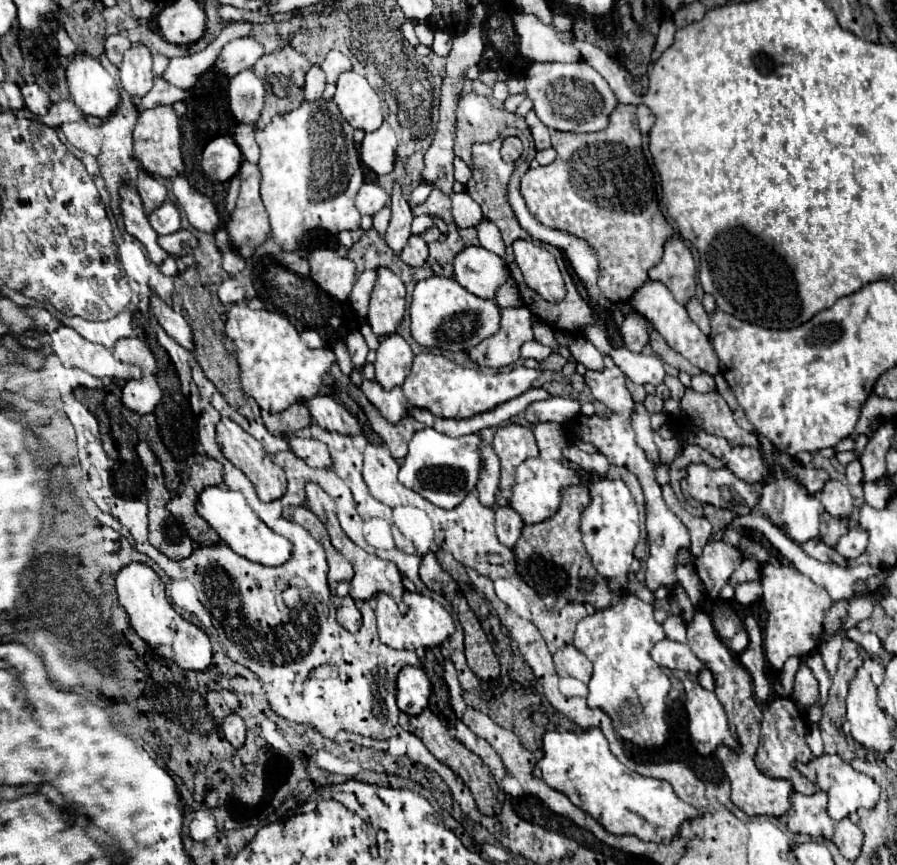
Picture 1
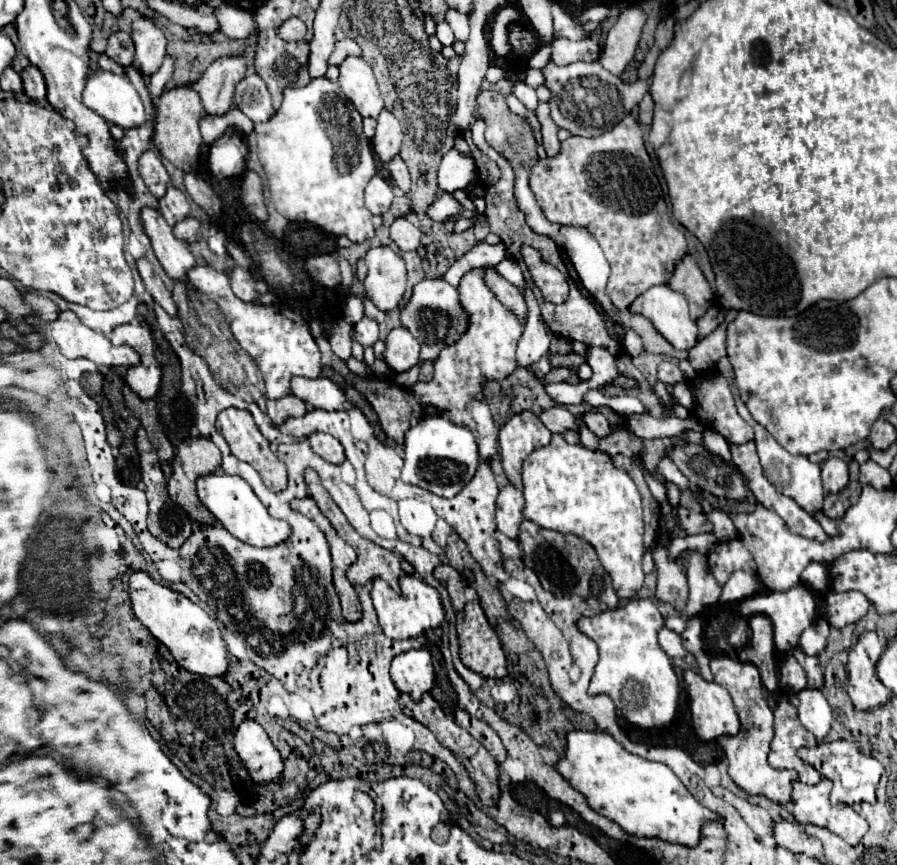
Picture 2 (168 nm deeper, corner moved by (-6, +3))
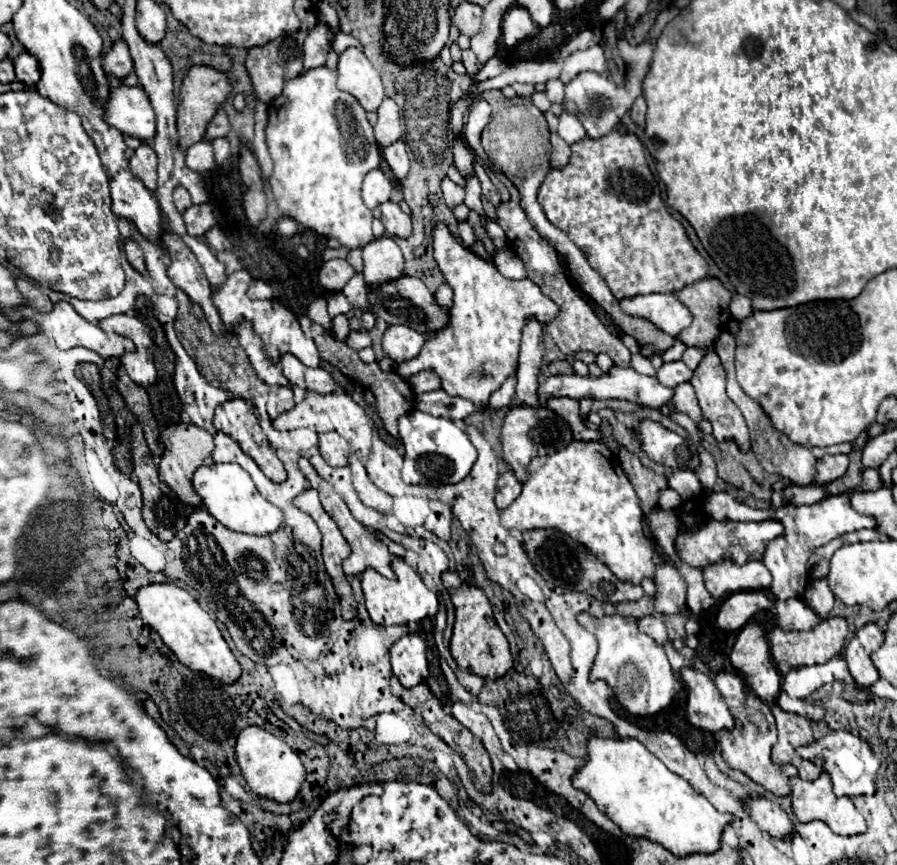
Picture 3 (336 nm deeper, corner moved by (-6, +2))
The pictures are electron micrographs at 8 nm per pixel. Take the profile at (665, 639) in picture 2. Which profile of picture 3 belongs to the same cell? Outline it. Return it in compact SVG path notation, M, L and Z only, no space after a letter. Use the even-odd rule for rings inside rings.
M640 617L640 619L636 619L636 625L638 625L638 629L642 631L642 633L646 633L646 635L650 635L656 643L664 643L668 637L666 637L666 627L664 627L664 623L660 621L660 619L656 619L656 617Z

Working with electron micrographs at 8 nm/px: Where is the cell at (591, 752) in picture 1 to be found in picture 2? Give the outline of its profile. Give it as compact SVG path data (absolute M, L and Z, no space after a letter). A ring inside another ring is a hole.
M574 730L568 732L566 740L566 754L554 768L588 800L592 810L614 820L624 832L696 846L702 824L718 818L718 814L692 798L692 794L668 766L648 762L626 752L608 732Z

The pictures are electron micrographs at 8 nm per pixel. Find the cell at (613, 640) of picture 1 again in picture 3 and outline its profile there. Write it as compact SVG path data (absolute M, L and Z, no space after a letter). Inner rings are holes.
M580 613L578 623L598 639L598 653L590 669L592 681L604 679L614 689L616 699L634 715L654 715L672 703L674 695L682 689L682 683L674 677L664 649L652 637L638 631L632 617L594 617L590 613Z

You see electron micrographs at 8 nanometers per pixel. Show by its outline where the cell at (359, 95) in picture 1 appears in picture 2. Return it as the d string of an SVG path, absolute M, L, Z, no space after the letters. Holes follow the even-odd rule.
M348 56L340 64L338 84L364 118L376 118L384 110L384 100L380 96L374 72L362 58Z

